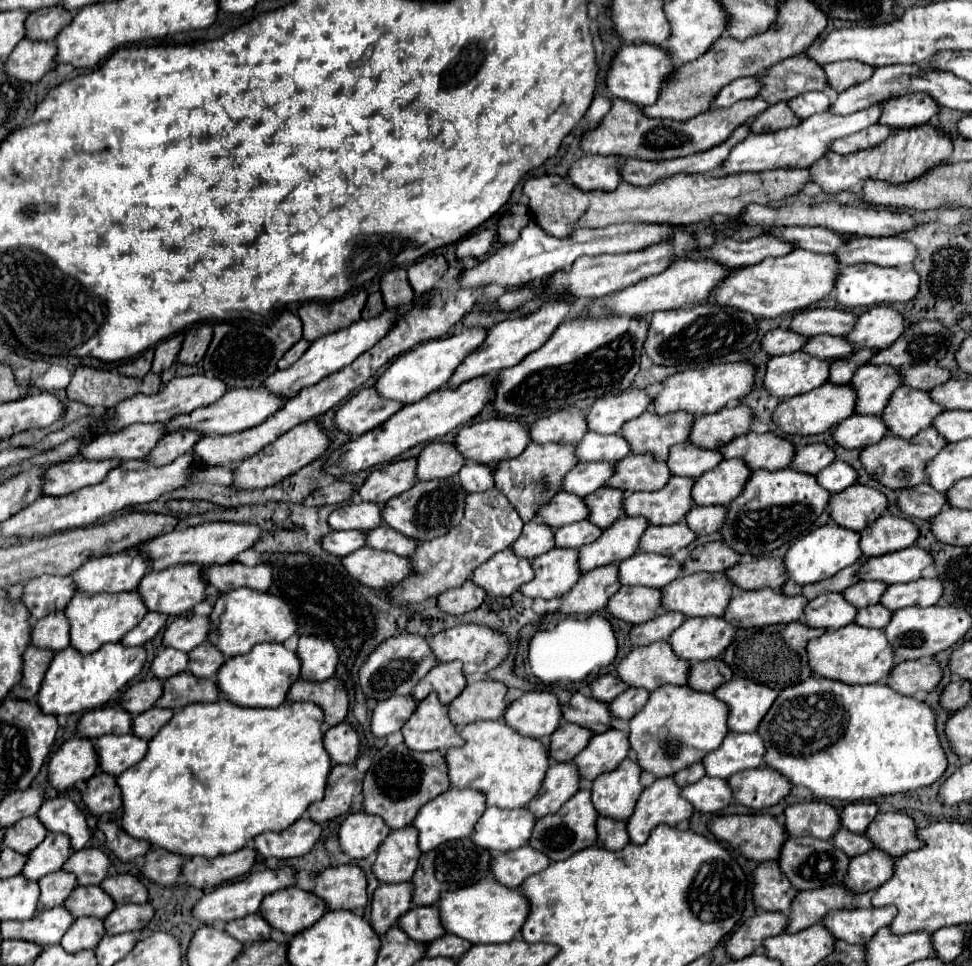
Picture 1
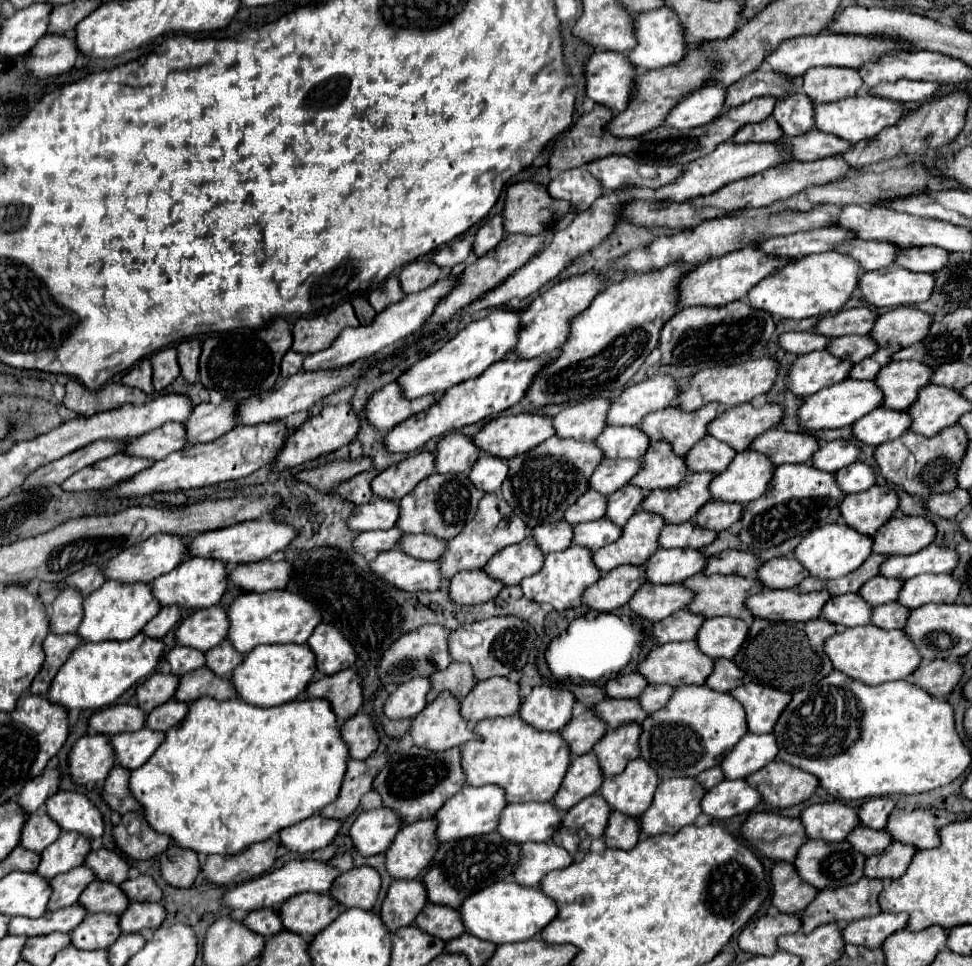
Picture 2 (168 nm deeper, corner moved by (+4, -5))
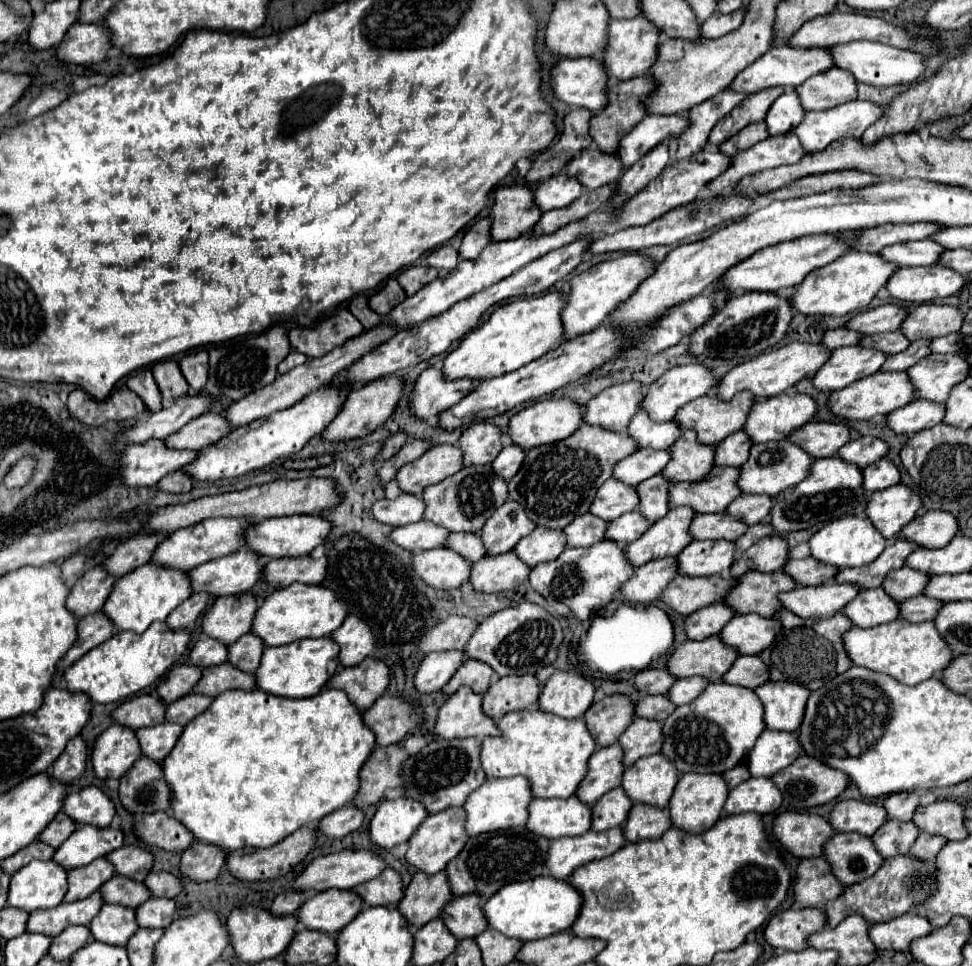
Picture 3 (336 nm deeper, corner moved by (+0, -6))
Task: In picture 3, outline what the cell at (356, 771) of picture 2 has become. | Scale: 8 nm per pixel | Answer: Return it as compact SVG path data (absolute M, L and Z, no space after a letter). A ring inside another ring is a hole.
M390 744L376 748L372 758L360 772L360 792L354 798L354 804L366 808L384 798L384 792L402 784L400 772L402 764L408 760L408 752L400 744Z

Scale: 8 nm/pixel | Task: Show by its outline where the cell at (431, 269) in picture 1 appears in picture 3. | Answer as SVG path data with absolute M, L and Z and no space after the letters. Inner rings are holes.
M410 266L406 270L402 270L396 280L400 282L400 286L404 288L404 292L408 296L416 294L422 286L426 286L428 282L432 282L434 278L438 276L438 270L436 268L430 268L430 266Z

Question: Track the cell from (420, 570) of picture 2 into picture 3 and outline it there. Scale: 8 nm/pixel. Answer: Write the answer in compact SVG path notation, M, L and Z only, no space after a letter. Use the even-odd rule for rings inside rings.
M450 548L426 550L414 554L412 566L414 572L424 582L440 590L460 588L464 582L470 580L470 570L472 570L472 562Z

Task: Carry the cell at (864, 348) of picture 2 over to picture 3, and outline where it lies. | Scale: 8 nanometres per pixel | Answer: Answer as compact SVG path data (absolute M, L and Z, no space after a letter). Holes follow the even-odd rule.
M896 330L896 332L886 332L886 334L864 336L862 346L874 348L874 350L884 350L884 354L898 354L910 346L910 340L900 330Z

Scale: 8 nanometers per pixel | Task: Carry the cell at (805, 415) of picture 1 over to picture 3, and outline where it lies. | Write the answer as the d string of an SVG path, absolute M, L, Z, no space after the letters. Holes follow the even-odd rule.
M878 372L874 376L866 376L838 392L834 392L828 400L834 414L848 420L870 420L874 416L886 416L892 410L898 410L914 400L914 384L910 382L908 372Z

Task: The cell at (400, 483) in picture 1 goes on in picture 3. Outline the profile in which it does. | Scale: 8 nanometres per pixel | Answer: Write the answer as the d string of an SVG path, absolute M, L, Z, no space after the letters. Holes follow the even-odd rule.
M438 444L438 446L432 446L428 452L424 452L418 460L406 464L398 474L396 474L396 482L398 486L408 492L408 494L414 494L414 496L422 496L424 488L436 484L436 482L442 482L446 480L450 474L456 474L458 470L462 470L462 450L460 446L452 446L452 444Z

